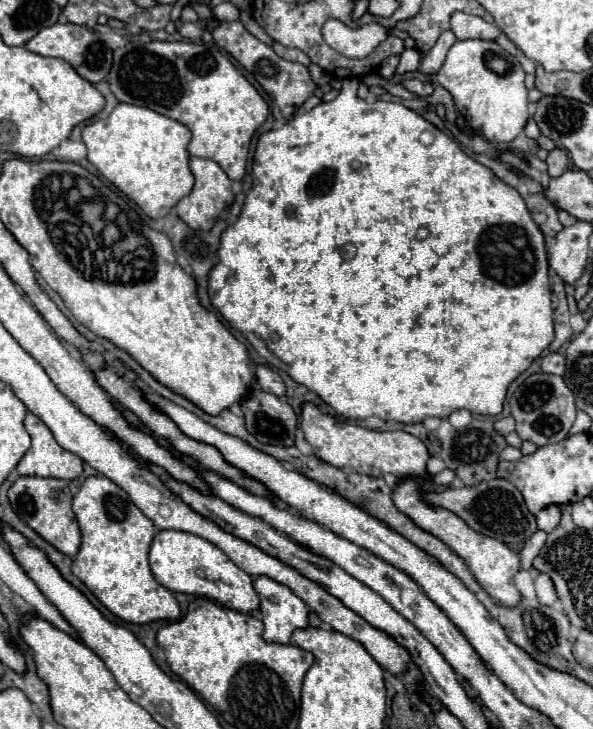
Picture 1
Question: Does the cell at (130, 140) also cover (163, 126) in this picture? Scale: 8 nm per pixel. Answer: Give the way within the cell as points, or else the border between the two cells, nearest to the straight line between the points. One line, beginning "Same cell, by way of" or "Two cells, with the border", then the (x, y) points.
Same cell, by way of (147, 131)

